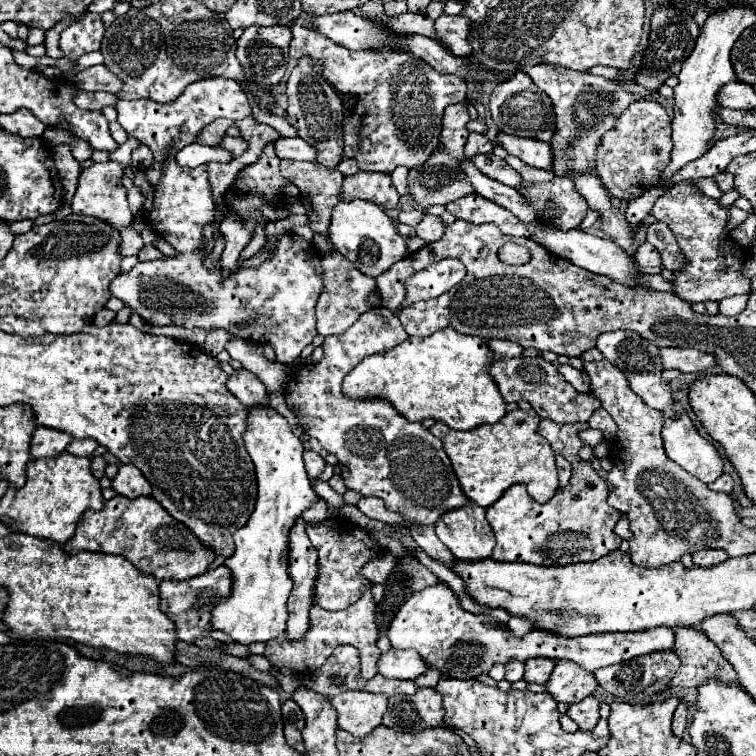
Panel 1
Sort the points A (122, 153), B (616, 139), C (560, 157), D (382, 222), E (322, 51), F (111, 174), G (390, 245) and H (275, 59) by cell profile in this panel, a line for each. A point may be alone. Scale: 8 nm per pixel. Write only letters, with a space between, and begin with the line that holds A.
A
B
C
D G
E
F
H

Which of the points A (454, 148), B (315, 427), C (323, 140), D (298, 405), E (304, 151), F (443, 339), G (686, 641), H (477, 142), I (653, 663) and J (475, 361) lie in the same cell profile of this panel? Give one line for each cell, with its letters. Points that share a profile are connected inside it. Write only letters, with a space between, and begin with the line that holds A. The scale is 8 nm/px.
A
B D
C
E
F J
G
H
I

